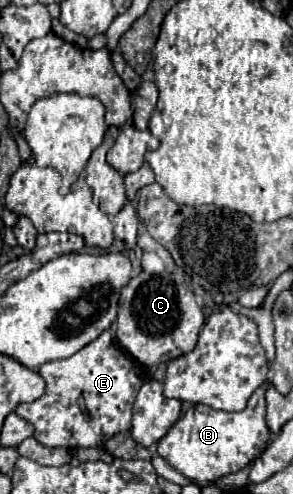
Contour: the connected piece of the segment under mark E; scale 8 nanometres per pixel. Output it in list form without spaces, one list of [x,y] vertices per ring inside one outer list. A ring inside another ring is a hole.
[[[104,330],[94,342],[70,358],[42,364],[38,372],[46,382],[46,392],[30,404],[20,404],[16,414],[36,428],[34,438],[44,446],[64,446],[68,450],[78,446],[102,448],[106,438],[130,430],[132,402],[142,386],[142,380],[134,372],[132,358],[116,344],[112,330]],[[82,400],[90,418],[86,418],[80,410]]]

